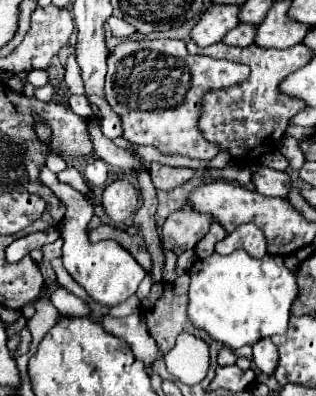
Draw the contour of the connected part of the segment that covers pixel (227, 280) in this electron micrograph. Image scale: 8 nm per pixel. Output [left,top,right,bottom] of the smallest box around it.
[188,249,298,349]

